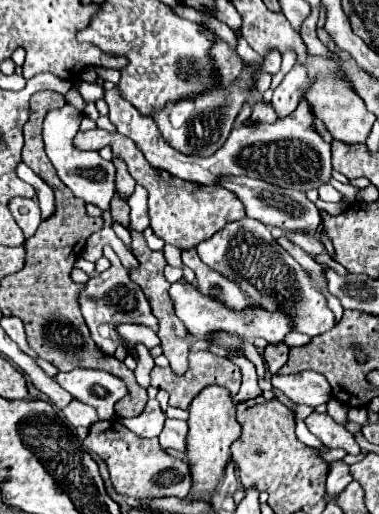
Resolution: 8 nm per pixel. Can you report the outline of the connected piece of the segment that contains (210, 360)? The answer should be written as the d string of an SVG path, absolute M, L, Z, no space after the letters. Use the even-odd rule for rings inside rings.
M190 352L188 362L190 362L190 366L188 366L188 372L184 376L176 376L172 372L172 368L154 368L152 370L152 386L158 390L166 390L170 394L170 406L186 410L190 406L190 402L206 386L212 386L212 384L224 386L224 388L228 388L230 396L236 396L240 382L242 382L242 376L240 376L240 370L228 358L220 358L216 354L210 354L210 352Z

